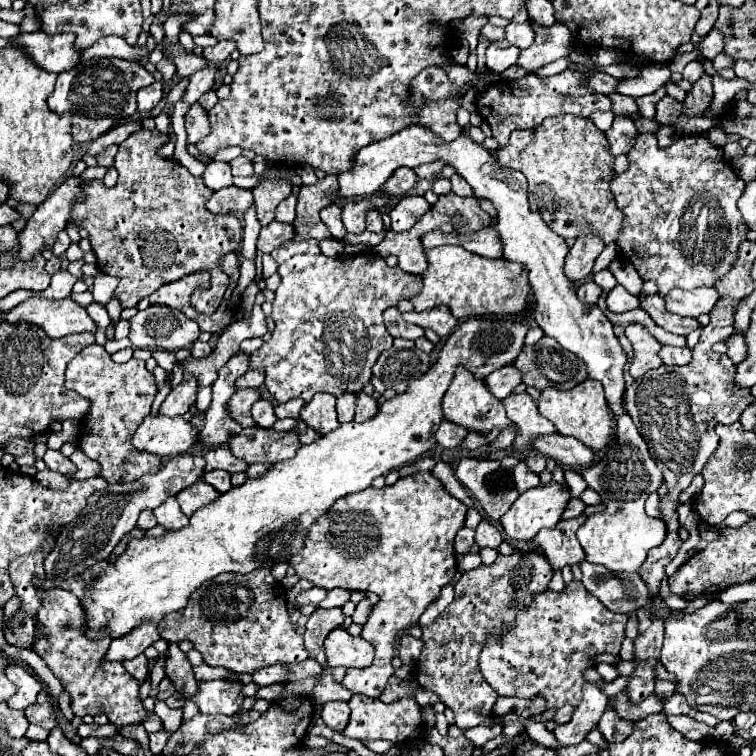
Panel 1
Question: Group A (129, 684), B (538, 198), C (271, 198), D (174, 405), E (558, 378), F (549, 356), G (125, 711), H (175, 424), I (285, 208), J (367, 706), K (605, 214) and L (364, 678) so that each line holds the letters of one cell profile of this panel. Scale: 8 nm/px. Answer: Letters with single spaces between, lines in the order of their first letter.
A G
B K
C
D
E F
H
I
J
L

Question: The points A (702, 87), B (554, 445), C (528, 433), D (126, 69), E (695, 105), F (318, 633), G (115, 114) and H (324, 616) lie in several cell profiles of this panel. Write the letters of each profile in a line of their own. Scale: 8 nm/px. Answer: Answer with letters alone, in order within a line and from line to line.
A E
B
C
D G
F H

